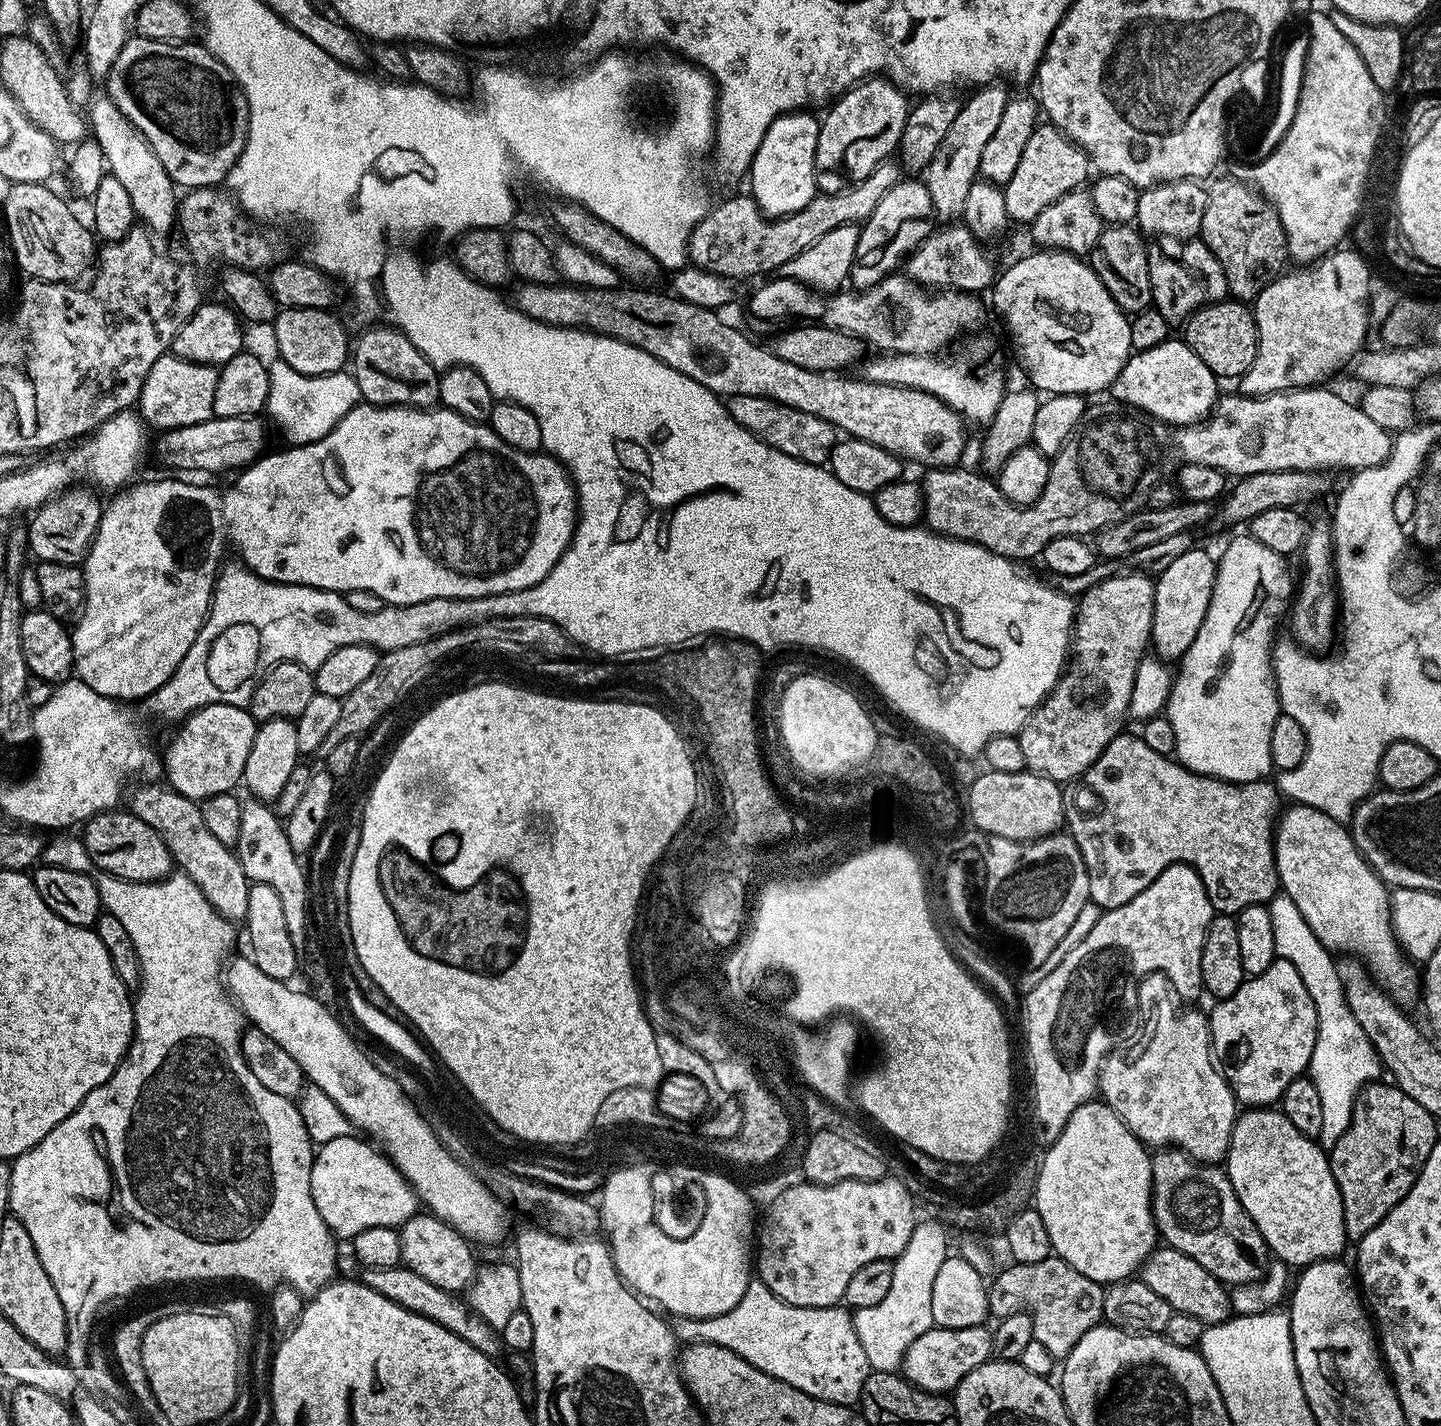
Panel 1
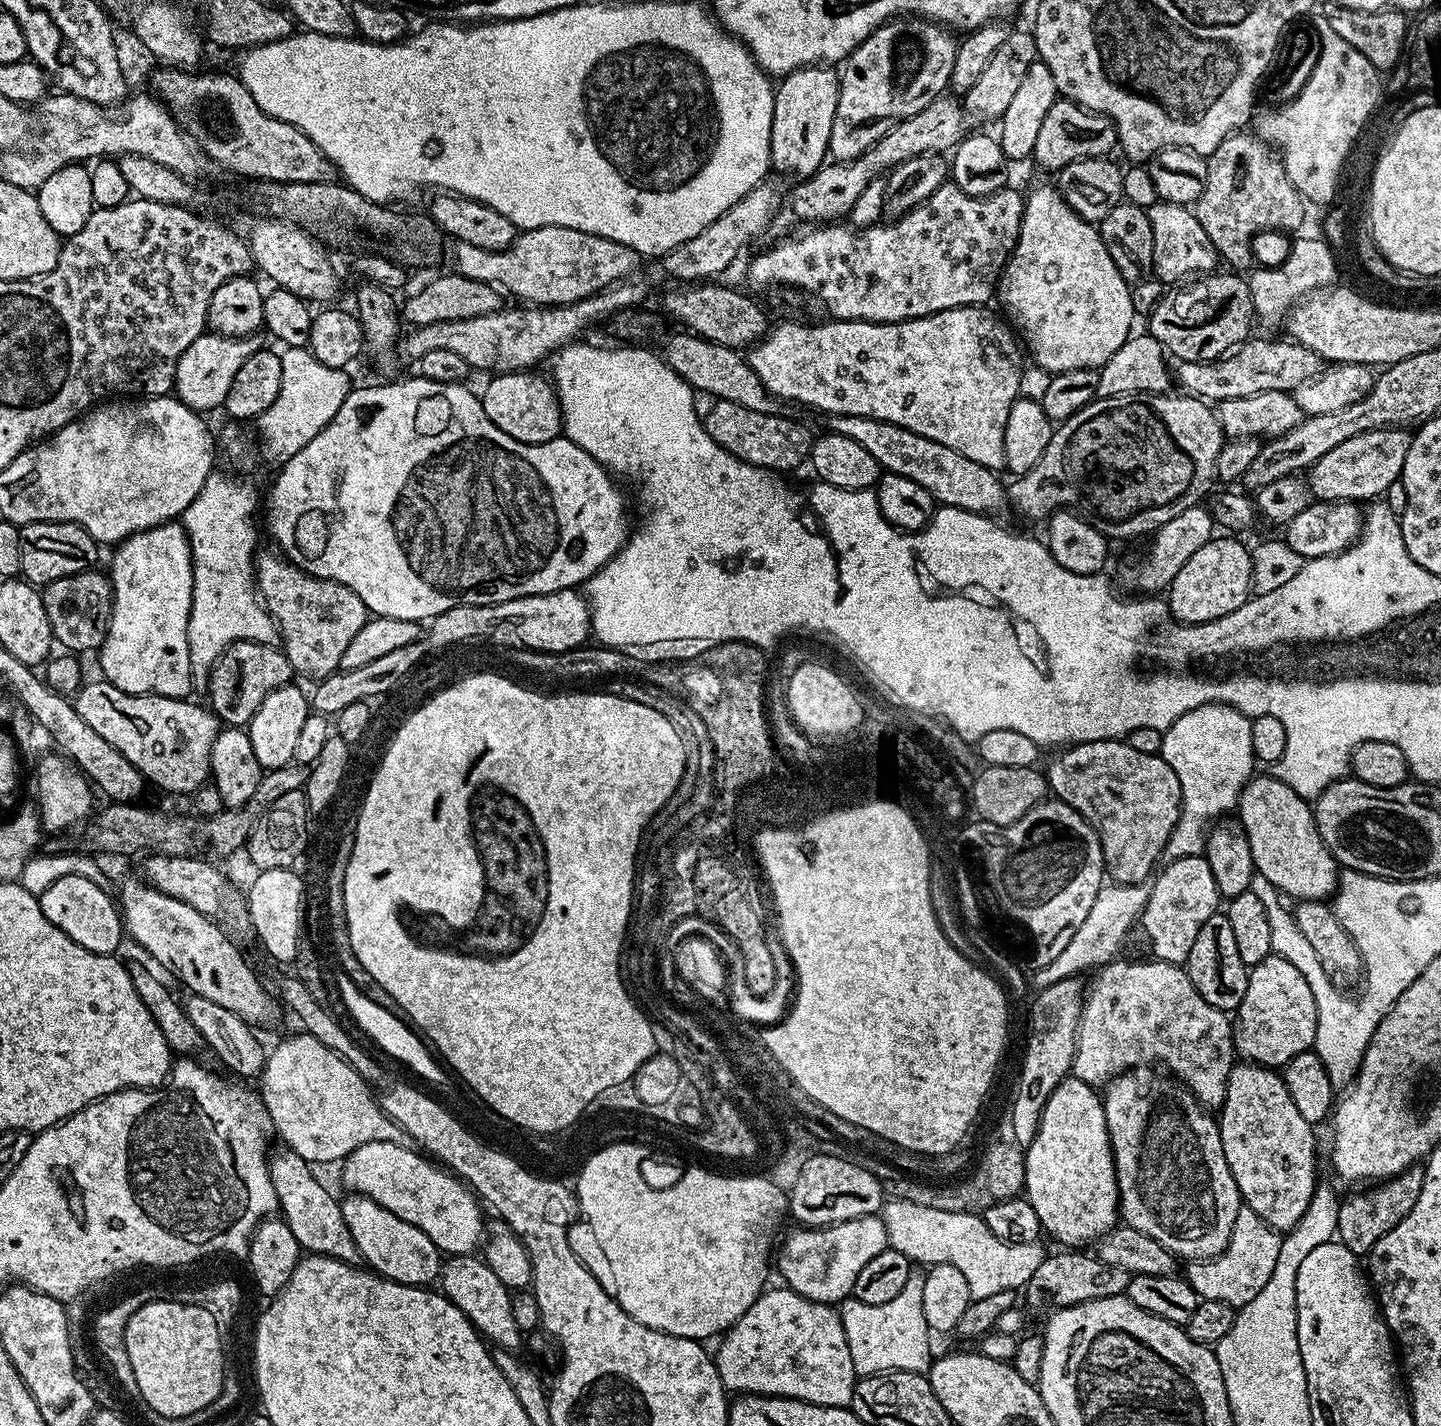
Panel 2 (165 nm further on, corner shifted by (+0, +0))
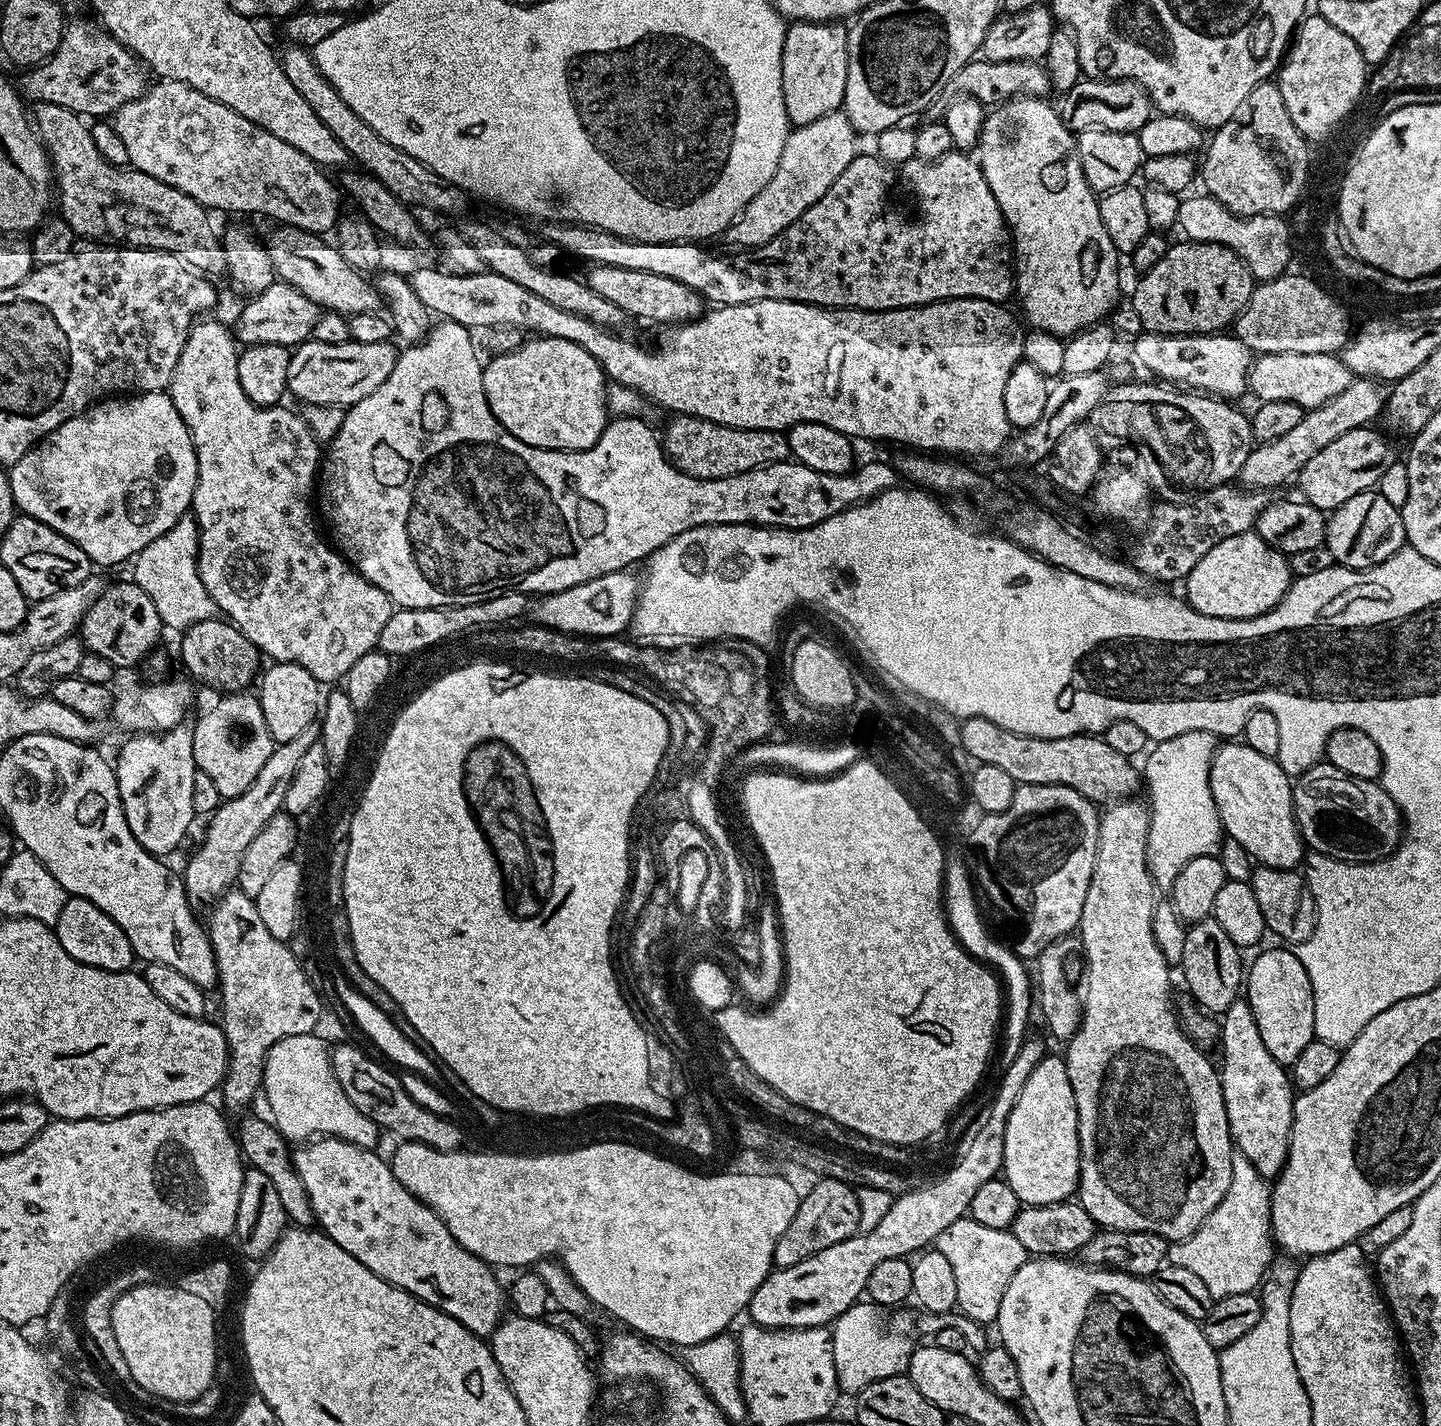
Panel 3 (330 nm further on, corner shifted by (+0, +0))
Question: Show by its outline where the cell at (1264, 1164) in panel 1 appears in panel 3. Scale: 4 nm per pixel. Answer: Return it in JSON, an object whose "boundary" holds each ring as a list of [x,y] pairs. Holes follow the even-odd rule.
{"boundary":[[[1236,999],[1222,1013],[1219,1026],[1224,1061],[1219,1061],[1218,1071],[1232,1143],[1235,1151],[1250,1158],[1258,1174],[1275,1178],[1284,1169],[1288,1157],[1294,1085],[1285,1065],[1278,1063],[1274,1054],[1266,1050],[1266,1042],[1262,1042],[1262,1034],[1258,1034],[1258,1022],[1254,1022],[1247,999]]]}

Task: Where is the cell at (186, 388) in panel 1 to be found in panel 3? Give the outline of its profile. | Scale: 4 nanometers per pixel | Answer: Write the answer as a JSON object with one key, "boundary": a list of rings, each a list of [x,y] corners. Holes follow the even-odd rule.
{"boundary":[[[277,282],[271,284],[262,294],[251,297],[249,304],[240,312],[240,317],[234,324],[234,335],[241,345],[250,344],[277,344],[286,349],[299,346],[309,339],[314,326],[320,321],[322,309],[306,294],[294,290],[294,286]]]}

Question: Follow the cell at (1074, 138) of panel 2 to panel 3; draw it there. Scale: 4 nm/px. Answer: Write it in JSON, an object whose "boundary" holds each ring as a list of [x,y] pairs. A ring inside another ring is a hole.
{"boundary":[[[1081,78],[1068,92],[1063,93],[1064,123],[1079,134],[1086,130],[1114,130],[1115,132],[1139,133],[1142,126],[1154,115],[1148,91],[1134,80],[1106,80]]]}

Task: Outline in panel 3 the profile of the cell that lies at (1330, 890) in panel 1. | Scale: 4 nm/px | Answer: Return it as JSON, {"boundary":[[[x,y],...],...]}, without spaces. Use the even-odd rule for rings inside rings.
{"boundary":[[[1224,742],[1217,747],[1210,766],[1210,790],[1220,815],[1220,826],[1242,844],[1257,865],[1292,870],[1305,859],[1306,845],[1296,824],[1292,786],[1293,781],[1278,761],[1258,754],[1258,750],[1250,750],[1248,744]]]}

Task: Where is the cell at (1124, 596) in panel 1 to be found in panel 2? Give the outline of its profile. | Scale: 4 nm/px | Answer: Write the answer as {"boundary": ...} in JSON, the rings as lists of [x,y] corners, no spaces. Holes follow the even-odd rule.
{"boundary":[[[1197,506],[1190,510],[1182,510],[1178,518],[1170,518],[1161,528],[1151,533],[1147,541],[1148,549],[1144,552],[1144,560],[1137,564],[1128,564],[1120,572],[1120,580],[1128,588],[1133,588],[1136,594],[1160,594],[1174,582],[1178,570],[1190,562],[1193,554],[1198,554],[1206,542],[1213,539],[1214,521],[1207,507]],[[1152,540],[1152,541],[1151,541]]]}

